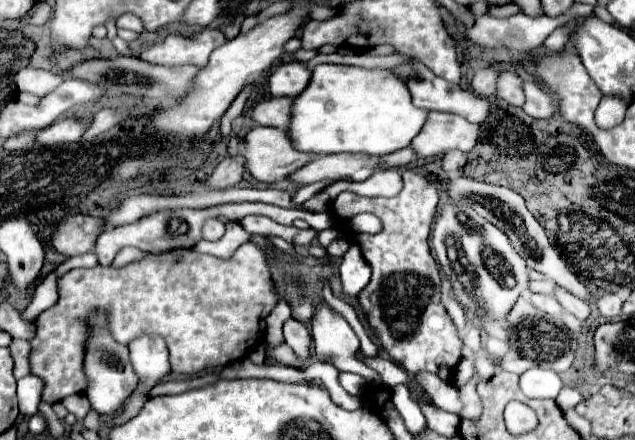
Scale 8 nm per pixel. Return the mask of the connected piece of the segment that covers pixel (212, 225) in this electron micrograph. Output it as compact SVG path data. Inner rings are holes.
M210 218L206 224L204 224L204 240L220 240L224 236L224 222L218 220L218 218Z

